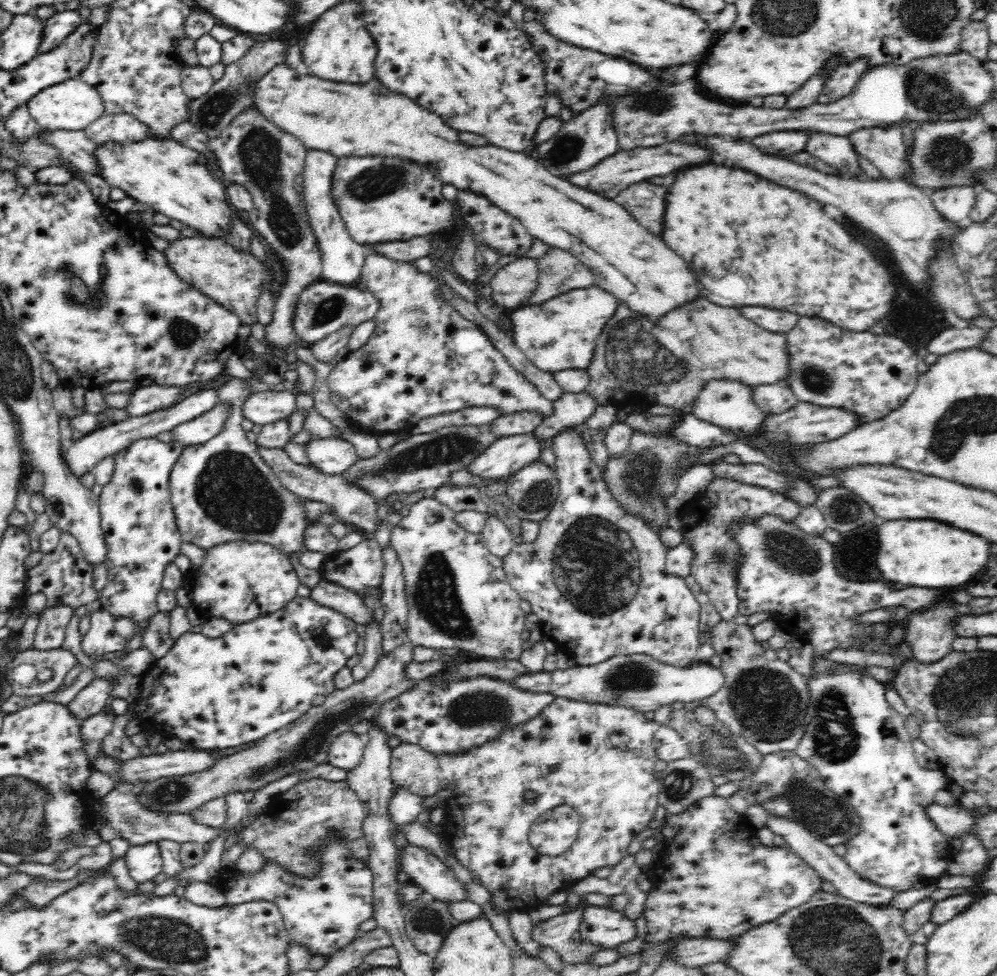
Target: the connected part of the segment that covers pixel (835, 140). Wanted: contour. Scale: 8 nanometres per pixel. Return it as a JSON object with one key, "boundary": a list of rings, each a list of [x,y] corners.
{"boundary":[[[808,131],[806,151],[848,179],[868,180],[858,163],[858,153],[848,137]]]}

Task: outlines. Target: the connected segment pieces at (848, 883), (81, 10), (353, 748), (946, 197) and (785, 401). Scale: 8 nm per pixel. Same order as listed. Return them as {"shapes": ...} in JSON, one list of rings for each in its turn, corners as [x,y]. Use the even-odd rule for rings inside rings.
{"shapes":[[[[770,815],[767,818],[766,827],[768,827],[774,834],[782,836],[786,840],[787,846],[789,846],[796,854],[804,861],[808,866],[811,866],[823,880],[831,882],[838,891],[837,895],[844,896],[854,902],[860,902],[862,904],[870,904],[874,907],[890,906],[892,904],[892,898],[897,894],[890,888],[886,888],[872,881],[862,878],[858,873],[854,872],[844,858],[836,855],[832,849],[831,844],[827,841],[821,841],[814,838],[814,835],[804,826],[787,819],[786,817],[780,817],[776,815]]],[[[80,6],[75,10],[65,10],[55,12],[43,23],[42,40],[38,47],[37,54],[42,54],[48,50],[54,50],[60,46],[64,40],[78,25],[88,23],[90,9]]],[[[346,731],[332,741],[329,750],[329,764],[350,772],[362,760],[369,736]]],[[[955,186],[930,192],[934,207],[940,215],[956,224],[968,224],[969,215],[977,202],[976,187]]],[[[783,382],[752,387],[752,399],[768,414],[782,414],[798,404],[792,389]]]]}

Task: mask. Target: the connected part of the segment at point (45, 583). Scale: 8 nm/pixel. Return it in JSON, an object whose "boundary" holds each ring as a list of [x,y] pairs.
{"boundary":[[[61,531],[57,547],[52,552],[44,553],[36,568],[31,567],[25,572],[23,592],[26,597],[43,592],[47,598],[47,608],[62,604],[73,609],[86,606],[90,602],[96,602],[101,596],[101,593],[94,589],[93,567],[84,559],[84,553],[74,535]]]}

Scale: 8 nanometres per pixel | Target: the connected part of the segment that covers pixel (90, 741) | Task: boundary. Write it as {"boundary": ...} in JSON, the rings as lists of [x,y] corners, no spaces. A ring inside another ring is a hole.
{"boundary":[[[102,710],[90,715],[83,721],[80,737],[84,741],[85,750],[82,752],[87,753],[92,765],[96,762],[98,756],[104,756],[101,750],[101,742],[105,736],[112,732],[115,716]]]}

